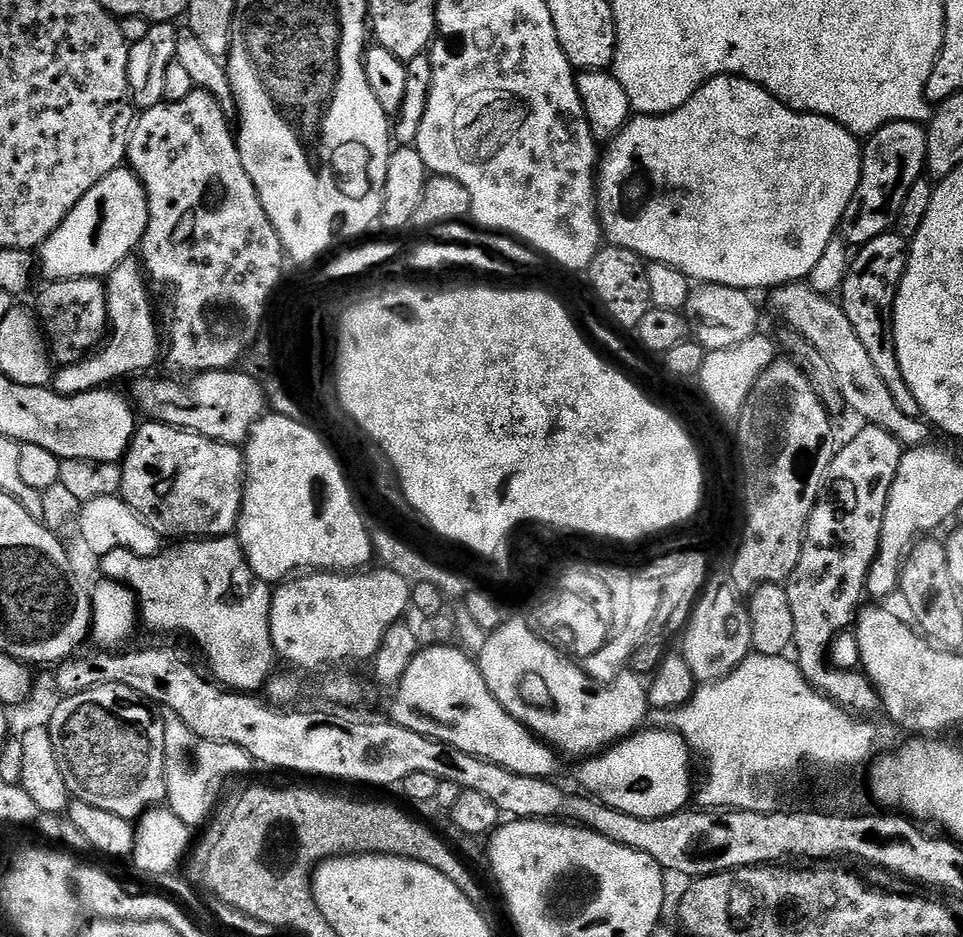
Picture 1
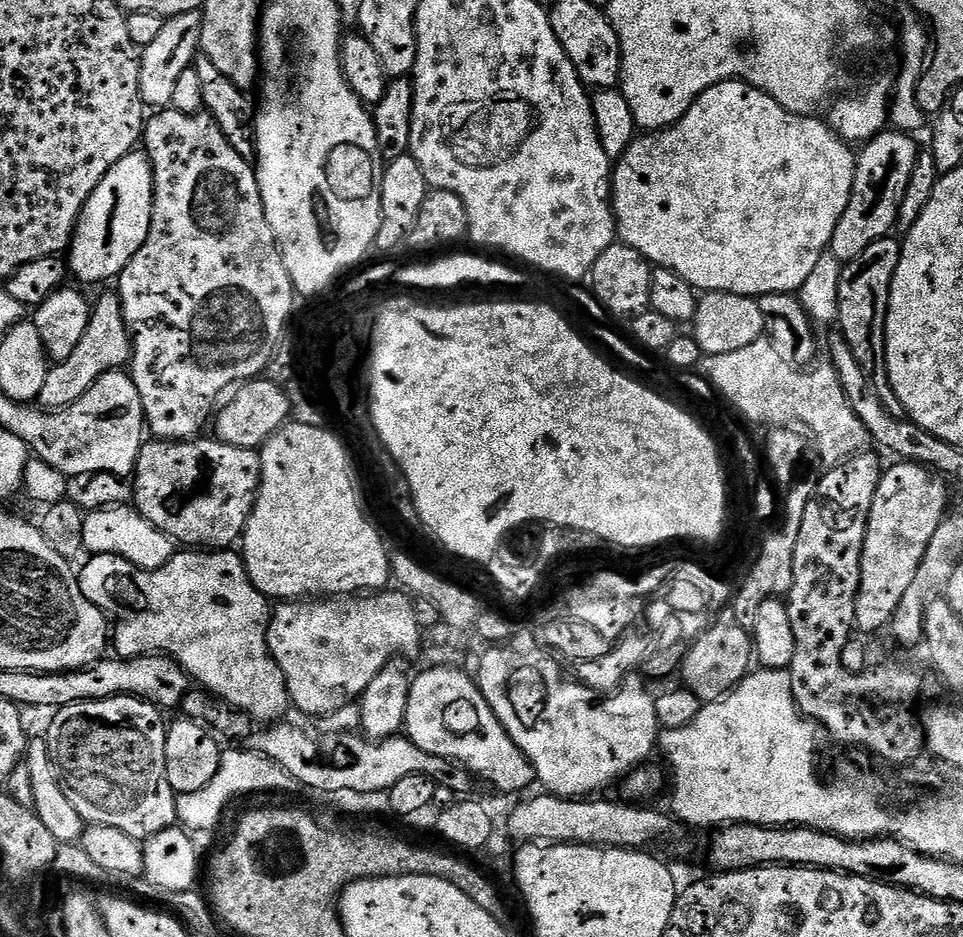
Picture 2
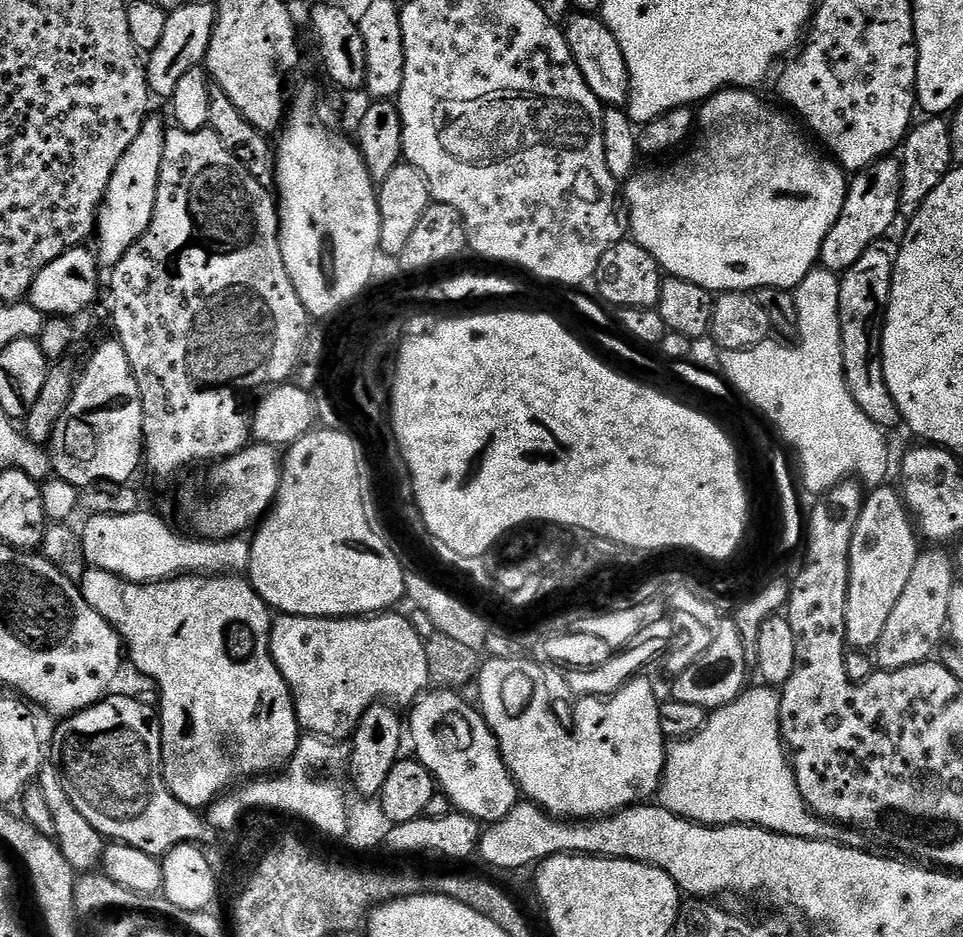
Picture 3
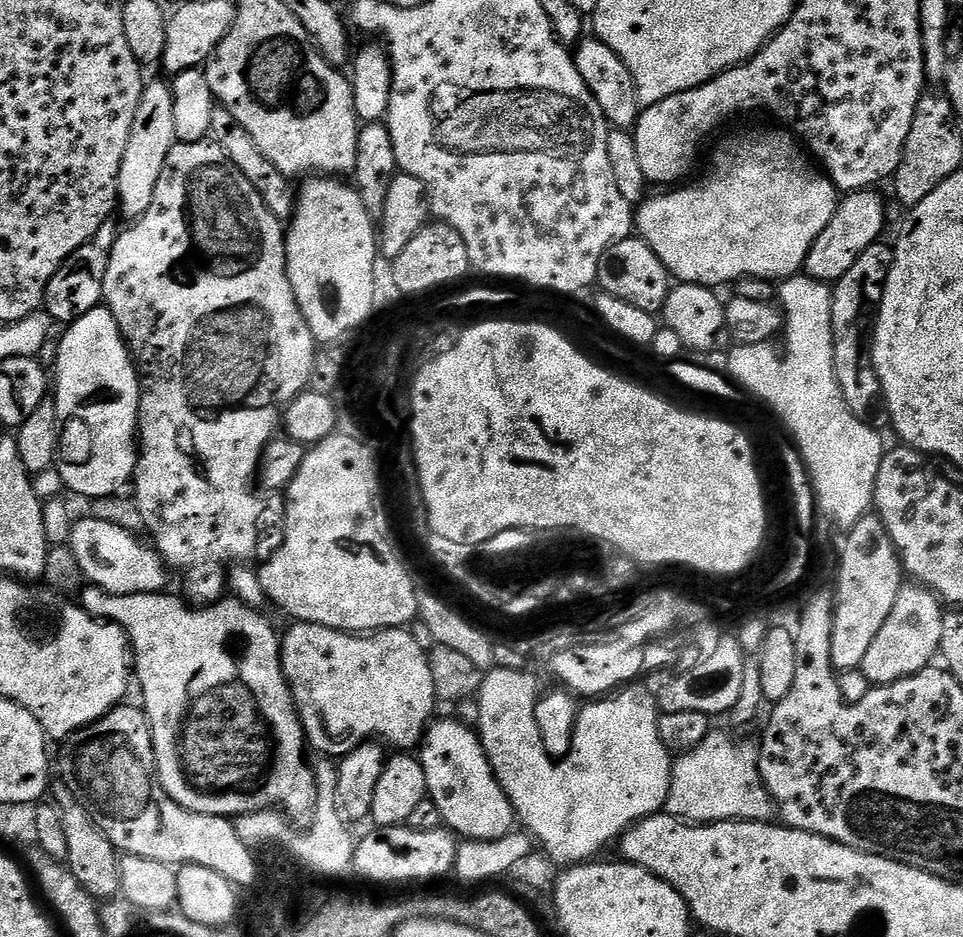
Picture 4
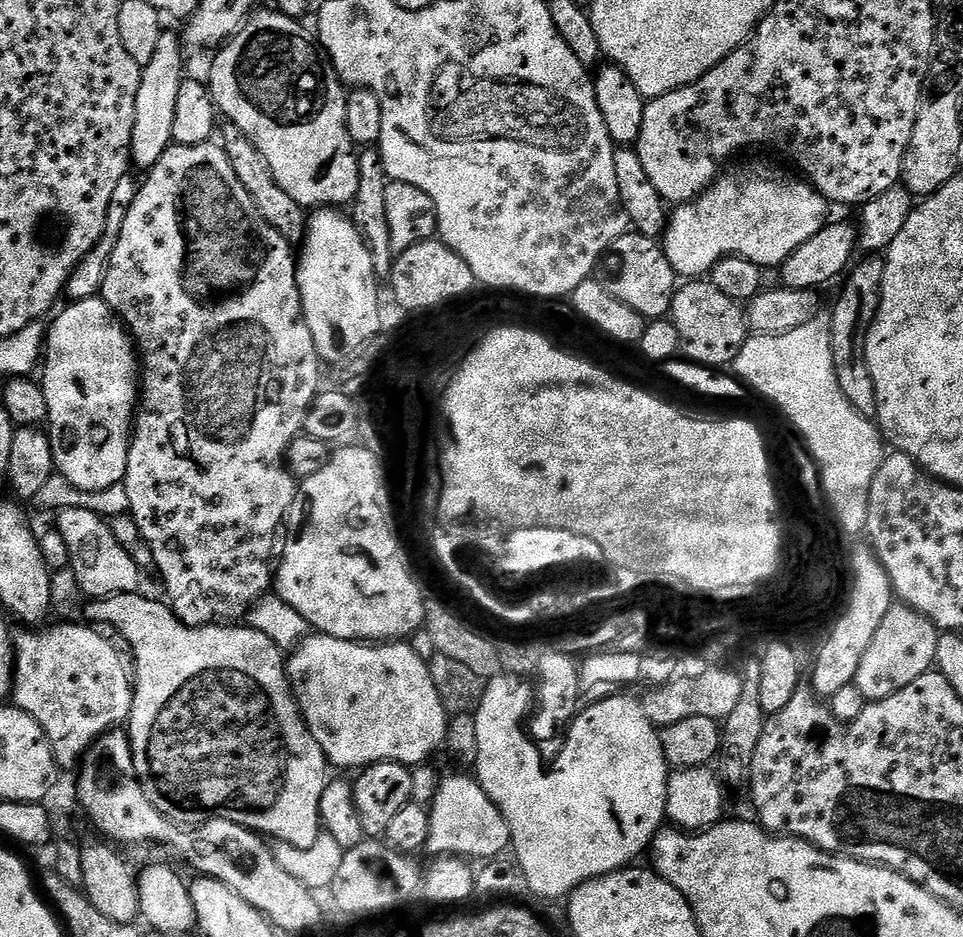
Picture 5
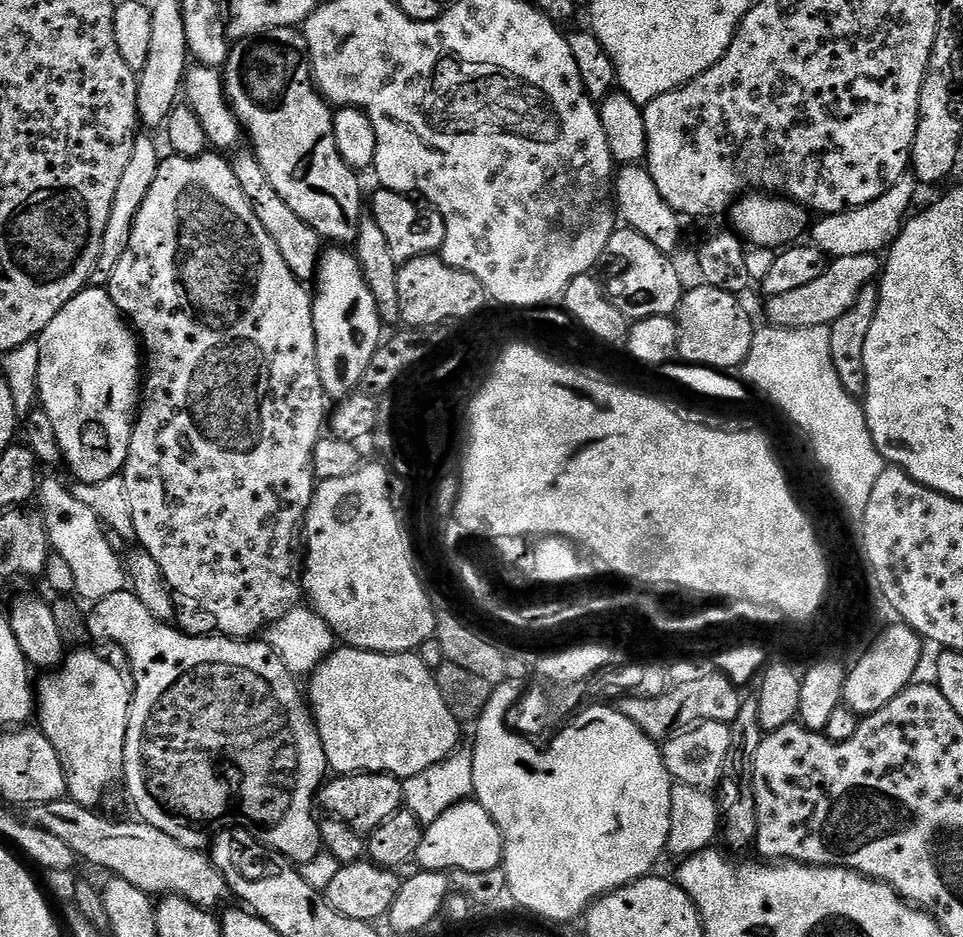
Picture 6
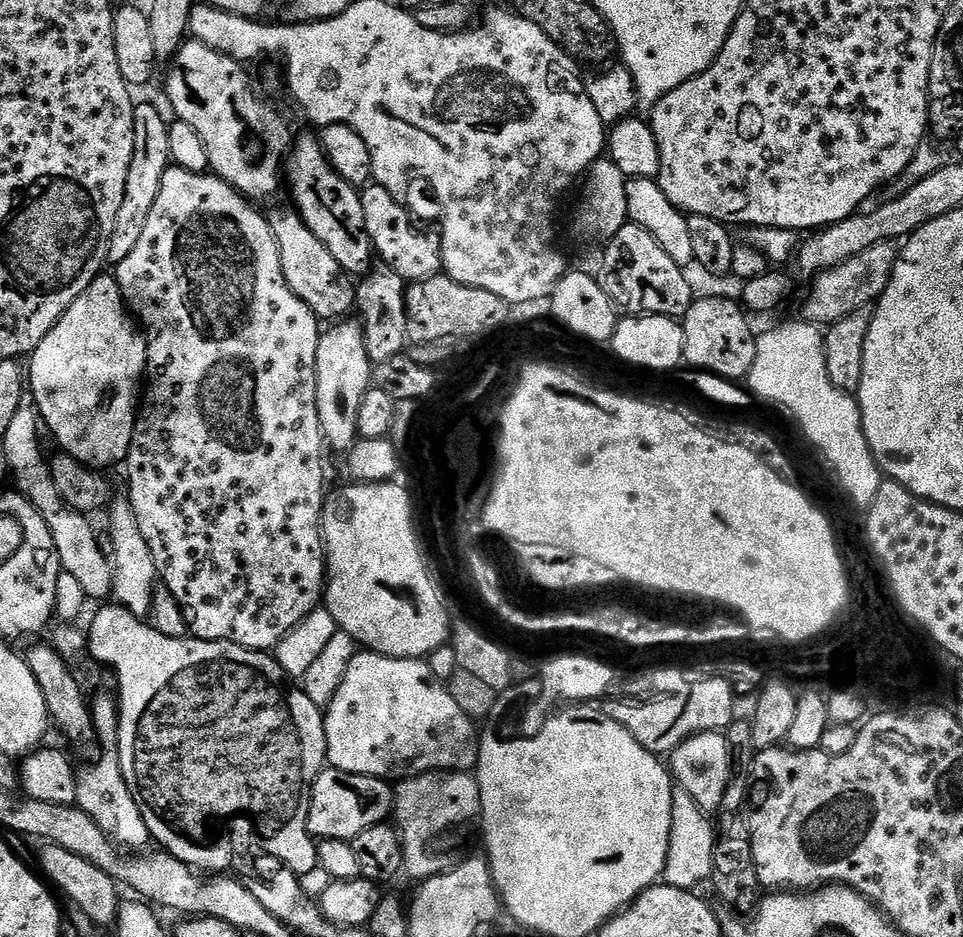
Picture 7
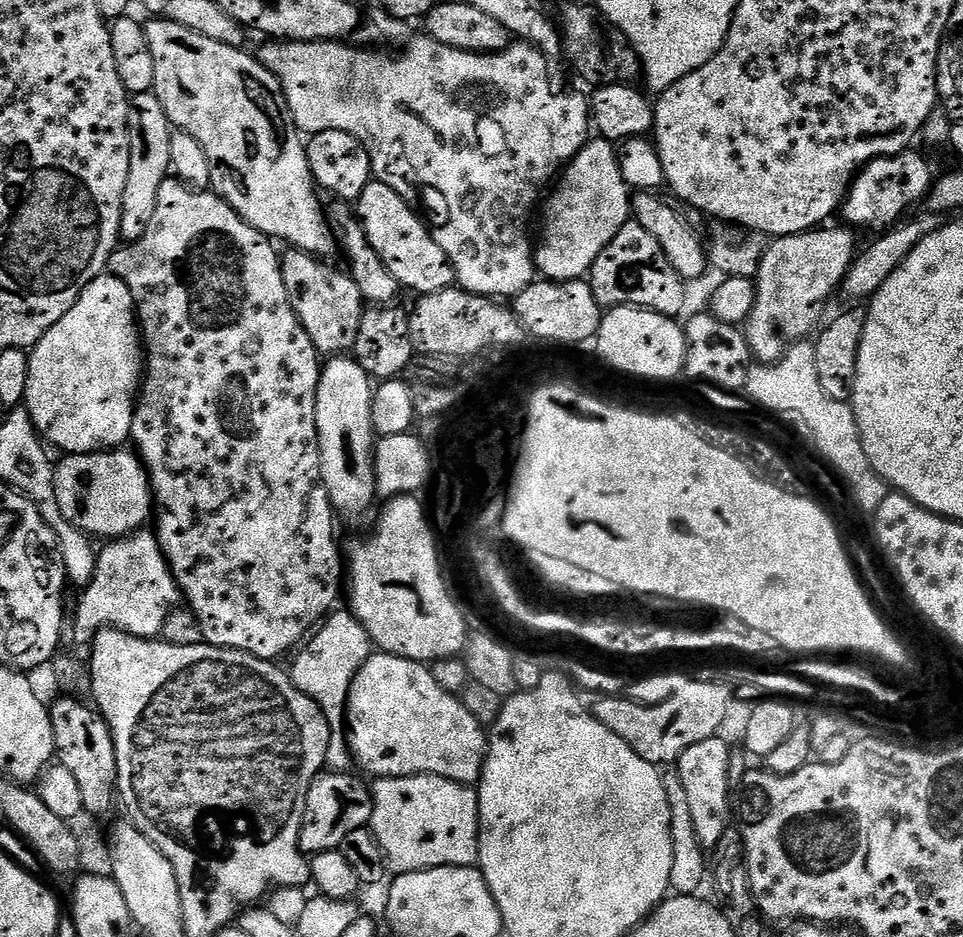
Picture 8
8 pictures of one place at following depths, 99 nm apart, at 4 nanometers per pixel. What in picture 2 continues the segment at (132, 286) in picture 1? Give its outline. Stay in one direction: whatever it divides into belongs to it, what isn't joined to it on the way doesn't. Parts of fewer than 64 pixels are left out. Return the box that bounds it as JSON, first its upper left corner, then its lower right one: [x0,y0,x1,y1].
[39,291,132,410]

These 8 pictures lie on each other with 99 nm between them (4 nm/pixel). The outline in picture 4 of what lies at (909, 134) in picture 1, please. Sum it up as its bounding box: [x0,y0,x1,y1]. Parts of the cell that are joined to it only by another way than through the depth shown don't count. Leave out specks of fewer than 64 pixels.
[803,188,888,286]

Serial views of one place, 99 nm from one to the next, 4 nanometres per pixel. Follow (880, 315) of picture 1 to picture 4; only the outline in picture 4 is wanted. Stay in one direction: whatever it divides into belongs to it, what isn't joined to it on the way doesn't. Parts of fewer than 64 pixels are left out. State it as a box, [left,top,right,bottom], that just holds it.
[832,242,892,430]

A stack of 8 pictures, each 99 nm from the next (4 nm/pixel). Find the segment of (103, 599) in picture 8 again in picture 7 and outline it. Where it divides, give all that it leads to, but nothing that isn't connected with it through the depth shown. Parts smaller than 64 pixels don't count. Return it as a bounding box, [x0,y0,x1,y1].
[108,499,158,618]

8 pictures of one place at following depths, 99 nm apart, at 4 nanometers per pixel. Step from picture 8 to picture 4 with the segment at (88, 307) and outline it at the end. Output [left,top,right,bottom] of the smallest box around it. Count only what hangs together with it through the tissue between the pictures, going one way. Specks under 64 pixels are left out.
[54,306,141,498]

